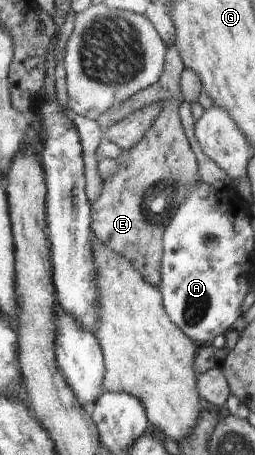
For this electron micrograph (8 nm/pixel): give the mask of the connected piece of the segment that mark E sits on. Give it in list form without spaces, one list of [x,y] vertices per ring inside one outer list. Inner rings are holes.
[[[166,99],[160,103],[162,109],[144,137],[115,158],[118,171],[114,177],[103,181],[102,193],[92,205],[92,231],[96,239],[126,257],[144,281],[157,288],[163,255],[162,235],[178,205],[201,179],[196,156],[180,124],[178,108],[181,102]]]

